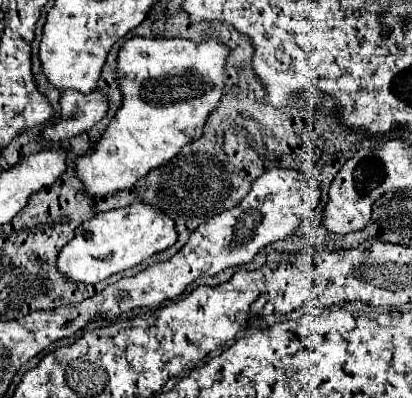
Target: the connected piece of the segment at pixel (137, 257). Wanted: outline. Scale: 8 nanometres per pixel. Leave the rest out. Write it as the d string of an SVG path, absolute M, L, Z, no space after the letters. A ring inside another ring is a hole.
M132 203L122 209L96 213L76 229L76 237L60 251L58 269L70 281L98 283L114 273L132 269L148 257L172 247L178 239L174 219L160 209L144 203Z

